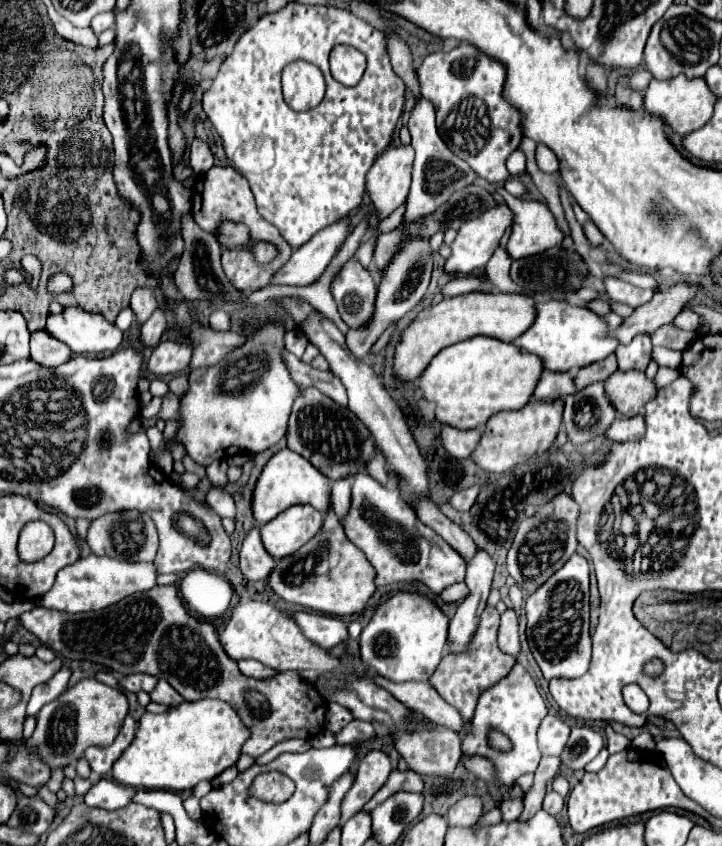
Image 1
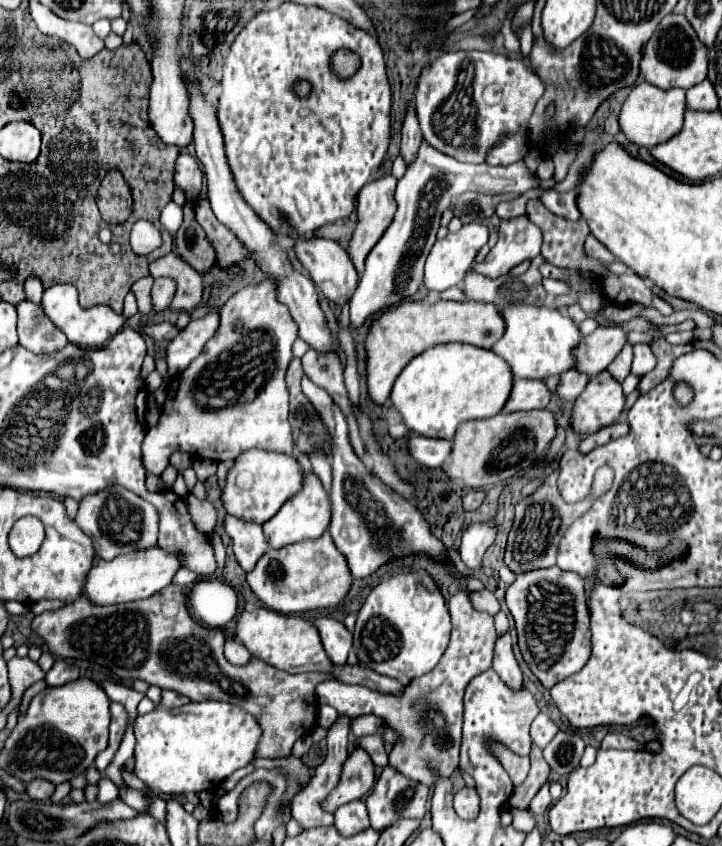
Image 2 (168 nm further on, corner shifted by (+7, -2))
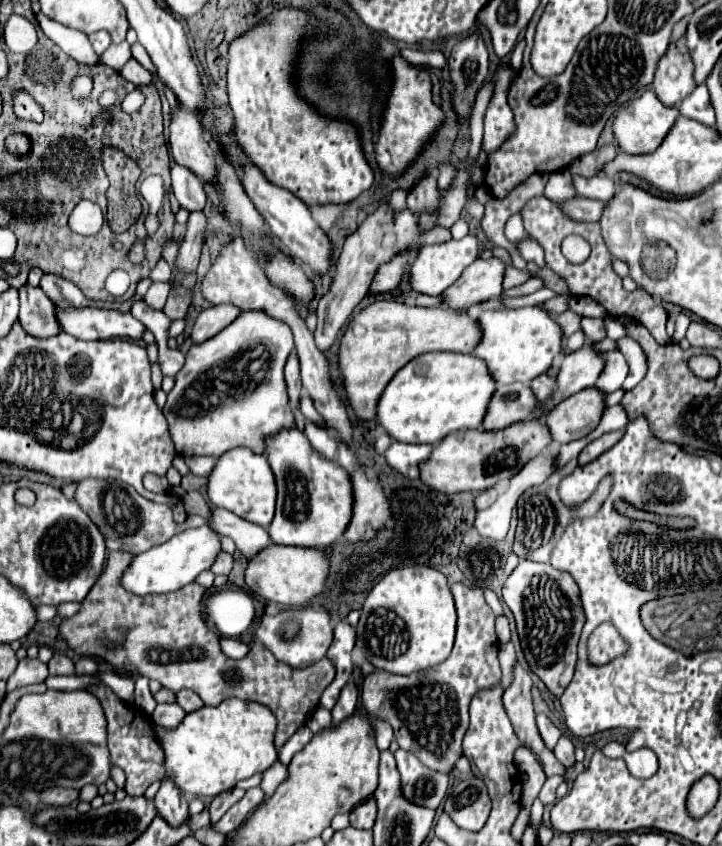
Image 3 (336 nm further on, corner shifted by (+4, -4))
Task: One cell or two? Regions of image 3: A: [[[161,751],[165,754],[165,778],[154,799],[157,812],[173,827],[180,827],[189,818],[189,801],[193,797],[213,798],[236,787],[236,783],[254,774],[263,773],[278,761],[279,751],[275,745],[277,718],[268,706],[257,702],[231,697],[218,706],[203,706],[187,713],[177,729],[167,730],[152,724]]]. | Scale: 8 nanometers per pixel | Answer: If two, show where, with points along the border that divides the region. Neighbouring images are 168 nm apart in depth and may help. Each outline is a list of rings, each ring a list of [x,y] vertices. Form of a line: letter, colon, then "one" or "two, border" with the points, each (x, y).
A: two, border (165, 778), (170, 778), (189, 800)

